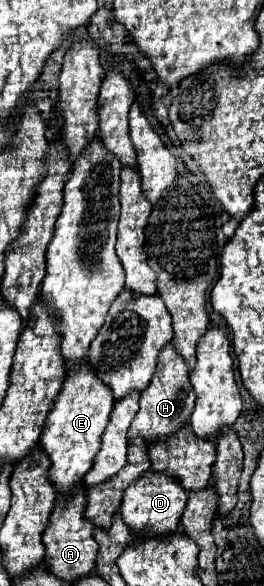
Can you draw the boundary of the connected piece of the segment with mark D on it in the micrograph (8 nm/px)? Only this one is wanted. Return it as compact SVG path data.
M142 473L134 485L128 485L124 497L122 497L122 507L120 515L126 525L132 527L132 533L140 535L162 535L162 533L174 533L178 529L182 511L186 507L188 493L180 485L174 485L170 477L162 477L162 473Z

